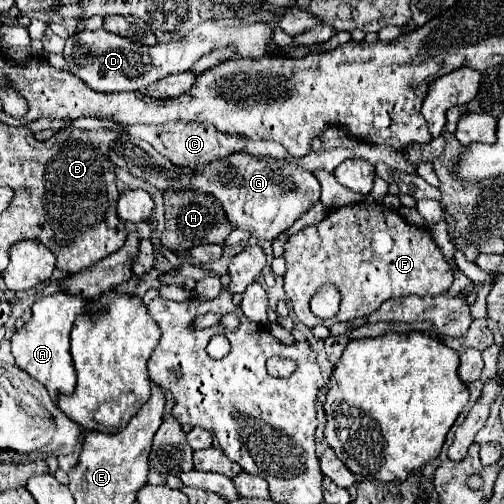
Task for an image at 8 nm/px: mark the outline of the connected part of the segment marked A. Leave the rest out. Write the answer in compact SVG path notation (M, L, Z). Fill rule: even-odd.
M51 293L41 297L33 305L33 317L11 337L11 353L15 357L15 365L25 369L31 377L45 385L53 401L57 401L57 393L73 393L75 389L75 367L69 355L69 333L75 319L83 313L97 315L99 311L91 309L93 299L85 301L85 297L73 297L71 293Z

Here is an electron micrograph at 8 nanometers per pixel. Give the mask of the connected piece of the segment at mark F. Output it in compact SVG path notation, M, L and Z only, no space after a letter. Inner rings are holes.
M353 203L331 209L321 223L291 235L283 257L287 261L287 299L297 319L307 327L331 327L341 321L367 317L377 311L383 301L393 297L441 295L453 283L451 267L435 245L429 229L407 223L397 211L383 203ZM323 285L335 285L341 293L339 313L331 319L319 319L309 309L311 297Z

